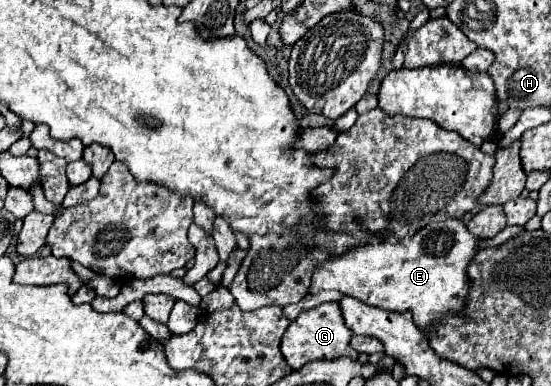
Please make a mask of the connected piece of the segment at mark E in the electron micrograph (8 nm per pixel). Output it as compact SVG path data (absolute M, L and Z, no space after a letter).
M447 219L447 229L421 229L417 231L417 235L405 239L405 245L399 245L399 241L389 235L385 241L381 239L371 239L371 243L367 245L359 245L357 249L349 251L343 257L335 257L335 261L327 261L327 263L317 263L313 267L313 279L311 279L311 289L309 293L315 291L329 291L329 289L337 289L349 297L355 297L367 305L379 307L379 309L387 309L387 311L413 311L413 319L415 323L429 333L429 329L433 327L435 321L439 321L443 315L447 313L457 313L463 309L465 305L465 297L469 291L469 279L467 279L467 267L473 259L473 255L477 253L477 237L473 237L465 223L461 219Z

